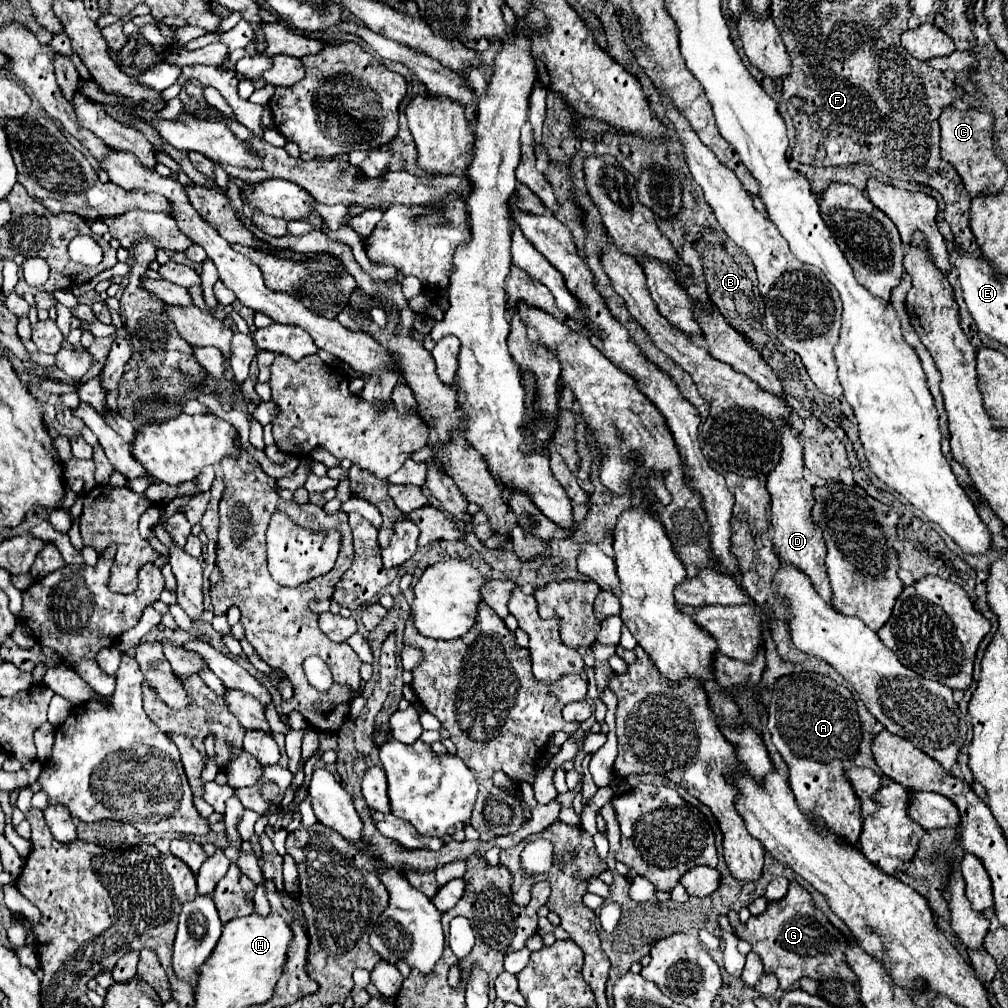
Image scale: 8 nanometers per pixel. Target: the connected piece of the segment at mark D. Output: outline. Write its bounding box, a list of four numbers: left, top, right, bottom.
[766,454,832,602]

